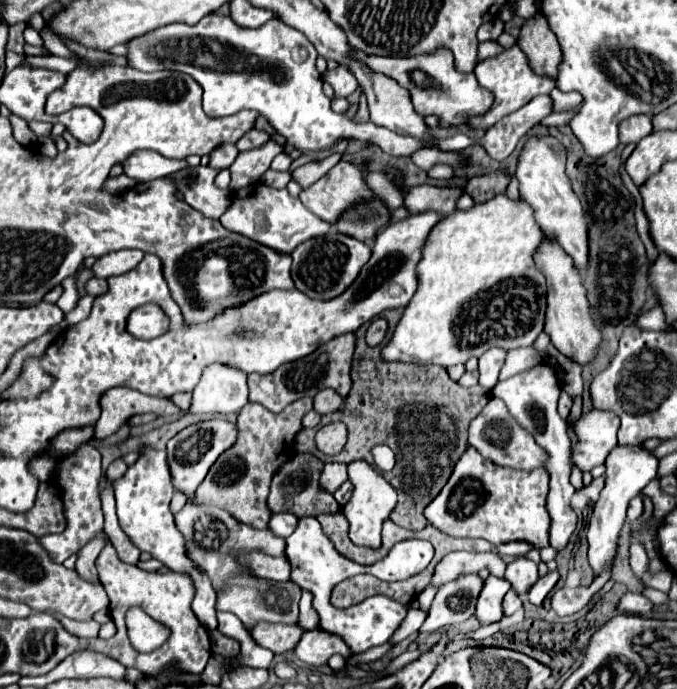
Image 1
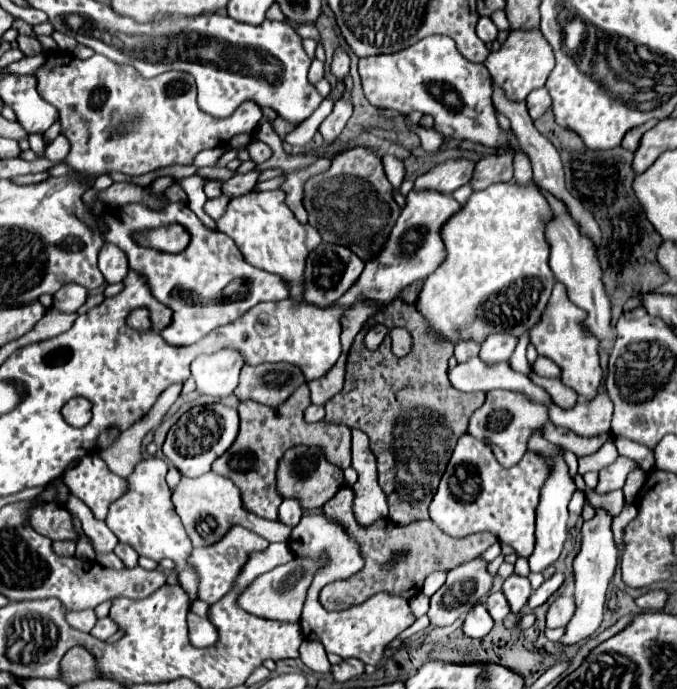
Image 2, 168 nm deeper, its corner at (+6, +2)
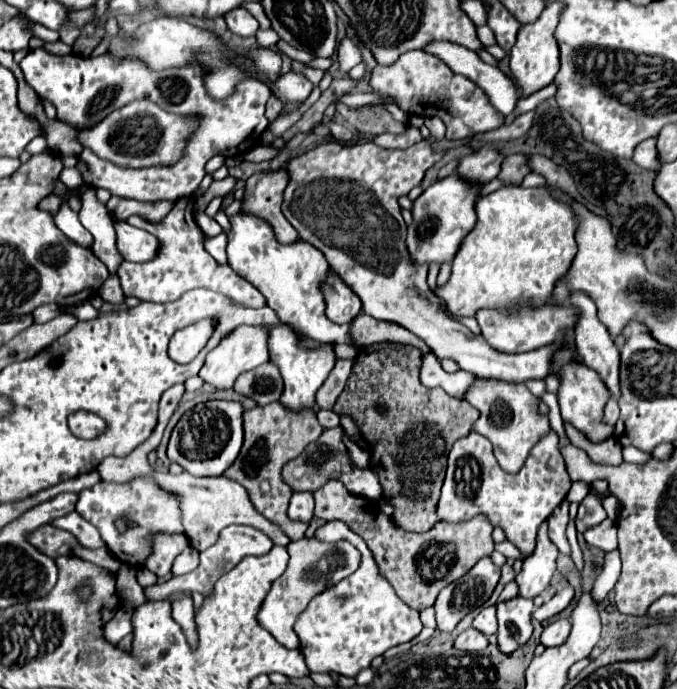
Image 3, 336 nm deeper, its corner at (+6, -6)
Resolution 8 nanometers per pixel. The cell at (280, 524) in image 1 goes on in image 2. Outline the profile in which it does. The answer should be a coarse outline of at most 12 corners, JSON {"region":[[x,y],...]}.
{"region":[[294,499],[282,501],[278,521],[296,527],[302,509]]}

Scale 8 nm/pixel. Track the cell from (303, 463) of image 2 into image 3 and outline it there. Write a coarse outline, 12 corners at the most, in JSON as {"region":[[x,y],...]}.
{"region":[[342,427],[324,429],[282,469],[294,491],[340,479],[350,491],[376,489],[344,445]]}

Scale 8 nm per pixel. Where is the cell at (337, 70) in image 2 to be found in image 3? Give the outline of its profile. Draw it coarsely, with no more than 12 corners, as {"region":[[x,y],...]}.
{"region":[[346,35],[338,45],[340,71],[362,61],[358,39]]}

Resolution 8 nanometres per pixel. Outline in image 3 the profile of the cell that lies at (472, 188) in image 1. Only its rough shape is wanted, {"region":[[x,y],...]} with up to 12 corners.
{"region":[[508,155],[498,179],[520,185],[530,173],[528,155]]}

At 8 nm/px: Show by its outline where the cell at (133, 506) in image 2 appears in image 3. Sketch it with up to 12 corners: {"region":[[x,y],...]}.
{"region":[[158,535],[146,569],[168,575],[186,547],[184,535]]}

